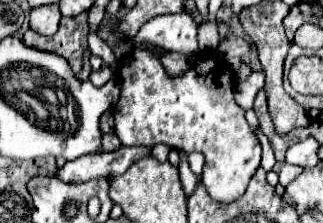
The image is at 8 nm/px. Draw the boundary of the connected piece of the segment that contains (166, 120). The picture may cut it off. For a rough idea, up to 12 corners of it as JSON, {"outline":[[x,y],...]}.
{"outline":[[146,47],[120,61],[114,133],[206,157],[232,203],[262,147],[234,73],[172,77]]}

